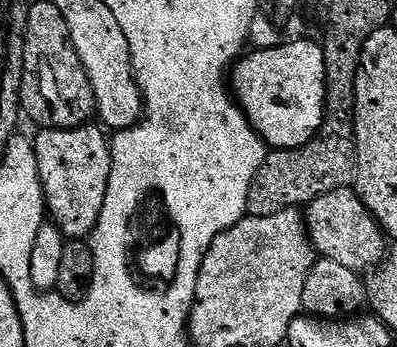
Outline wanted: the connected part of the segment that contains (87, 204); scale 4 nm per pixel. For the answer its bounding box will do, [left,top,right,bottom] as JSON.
[35,122,114,238]

